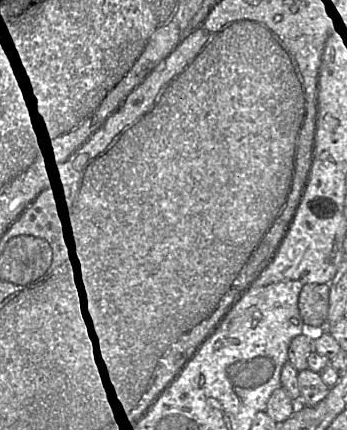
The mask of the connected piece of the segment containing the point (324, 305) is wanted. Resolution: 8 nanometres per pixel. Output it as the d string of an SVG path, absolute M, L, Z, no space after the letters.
M306 284L301 289L298 309L308 328L325 328L329 297L329 284Z

